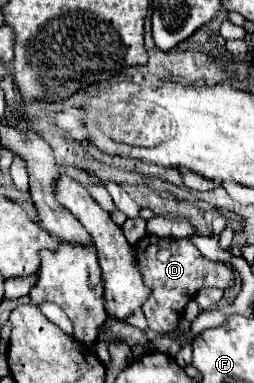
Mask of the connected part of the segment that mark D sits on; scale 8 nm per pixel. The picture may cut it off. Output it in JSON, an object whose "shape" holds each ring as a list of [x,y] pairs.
{"shape":[[[144,236],[136,244],[136,254],[144,282],[152,288],[152,296],[142,306],[142,312],[148,320],[148,326],[160,334],[172,334],[178,328],[186,304],[198,290],[211,287],[226,290],[234,284],[234,272],[222,262],[206,260],[188,238]]]}

